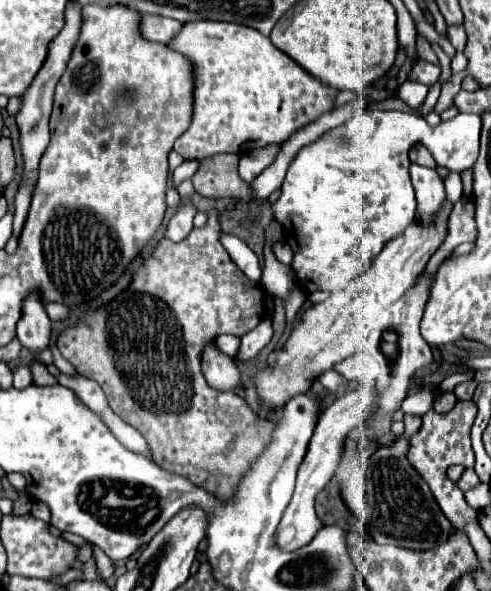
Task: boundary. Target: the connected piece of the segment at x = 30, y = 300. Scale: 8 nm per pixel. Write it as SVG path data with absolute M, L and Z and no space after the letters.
M32 292L24 298L22 304L22 318L16 326L16 336L22 342L24 348L36 356L40 350L48 348L50 344L50 318L44 310L42 296L38 292Z

